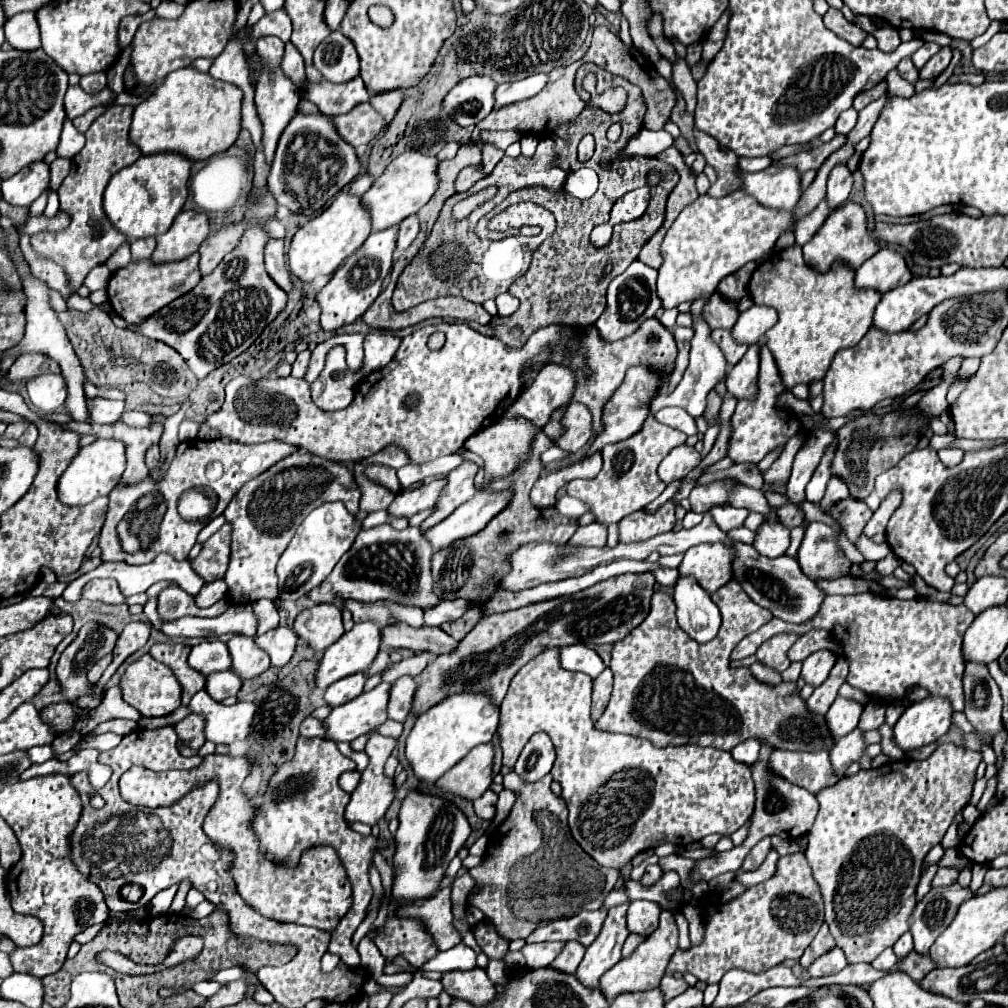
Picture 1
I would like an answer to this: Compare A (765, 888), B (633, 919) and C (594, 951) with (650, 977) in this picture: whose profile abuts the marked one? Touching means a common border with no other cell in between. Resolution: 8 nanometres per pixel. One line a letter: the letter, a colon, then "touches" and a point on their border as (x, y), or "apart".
A: touches (670, 960)
B: touches (656, 927)
C: touches (605, 972)

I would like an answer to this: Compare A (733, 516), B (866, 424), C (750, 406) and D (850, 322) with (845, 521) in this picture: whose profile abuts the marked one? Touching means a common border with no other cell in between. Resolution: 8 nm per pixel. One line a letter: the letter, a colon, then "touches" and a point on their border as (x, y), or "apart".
A: apart
B: touches (856, 500)
C: apart
D: apart

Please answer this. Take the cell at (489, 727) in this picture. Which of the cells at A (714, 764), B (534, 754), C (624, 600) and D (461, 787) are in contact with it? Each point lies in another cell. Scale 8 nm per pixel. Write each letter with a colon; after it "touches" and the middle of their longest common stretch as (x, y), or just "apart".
A: touches (498, 719)
B: apart
C: touches (466, 692)
D: touches (462, 759)

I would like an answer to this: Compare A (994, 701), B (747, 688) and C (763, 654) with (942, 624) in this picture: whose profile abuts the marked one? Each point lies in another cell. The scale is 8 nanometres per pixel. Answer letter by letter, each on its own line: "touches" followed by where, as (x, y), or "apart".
A: touches (962, 688)
B: touches (745, 636)
C: touches (776, 635)

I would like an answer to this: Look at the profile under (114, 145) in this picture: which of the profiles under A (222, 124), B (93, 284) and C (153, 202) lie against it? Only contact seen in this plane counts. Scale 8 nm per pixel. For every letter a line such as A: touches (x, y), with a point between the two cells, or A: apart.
A: touches (129, 132)
B: touches (89, 271)
C: touches (102, 199)

